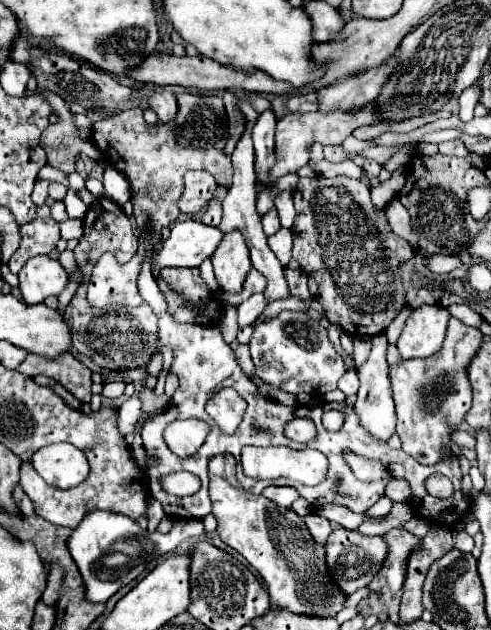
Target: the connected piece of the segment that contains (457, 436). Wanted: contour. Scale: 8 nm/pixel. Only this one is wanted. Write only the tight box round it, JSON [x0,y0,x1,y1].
[453,430,475,450]

